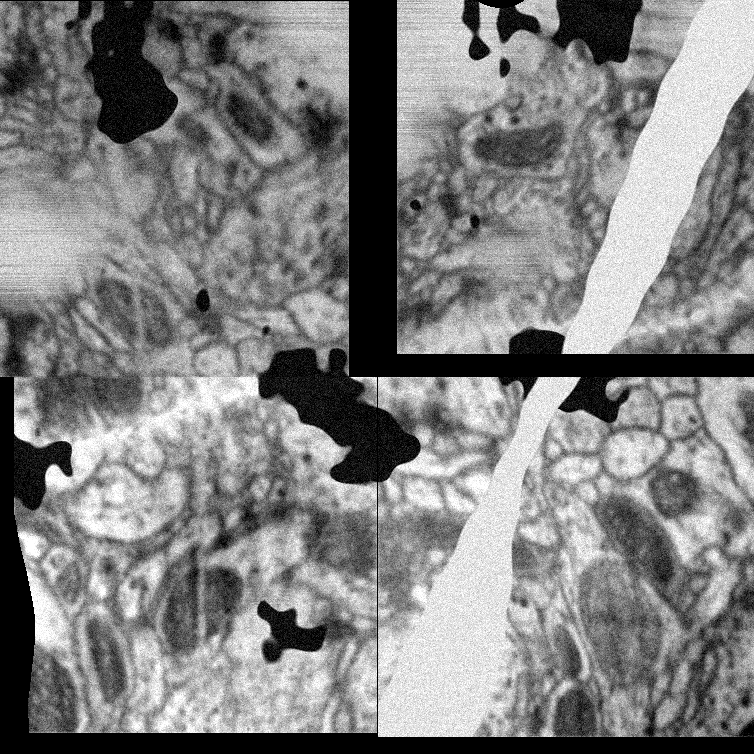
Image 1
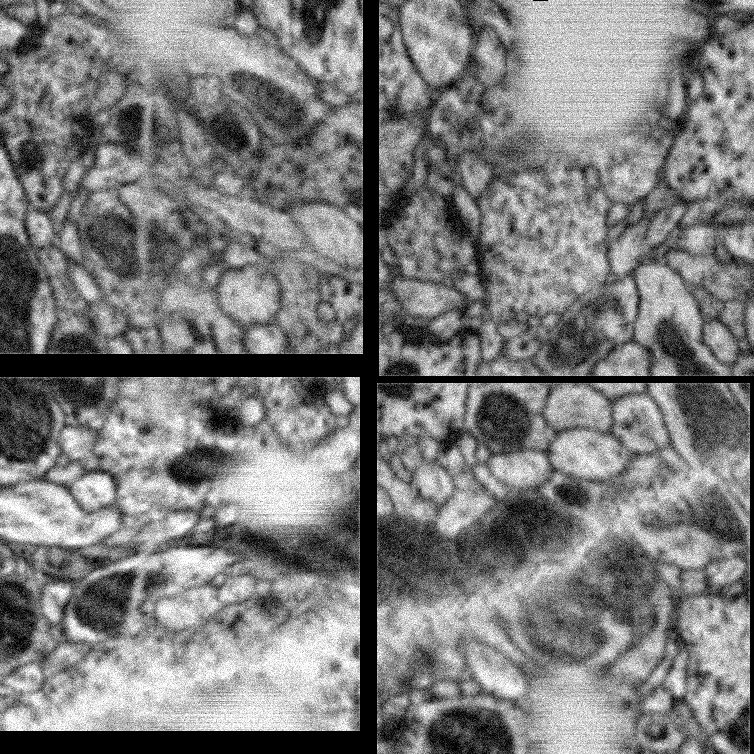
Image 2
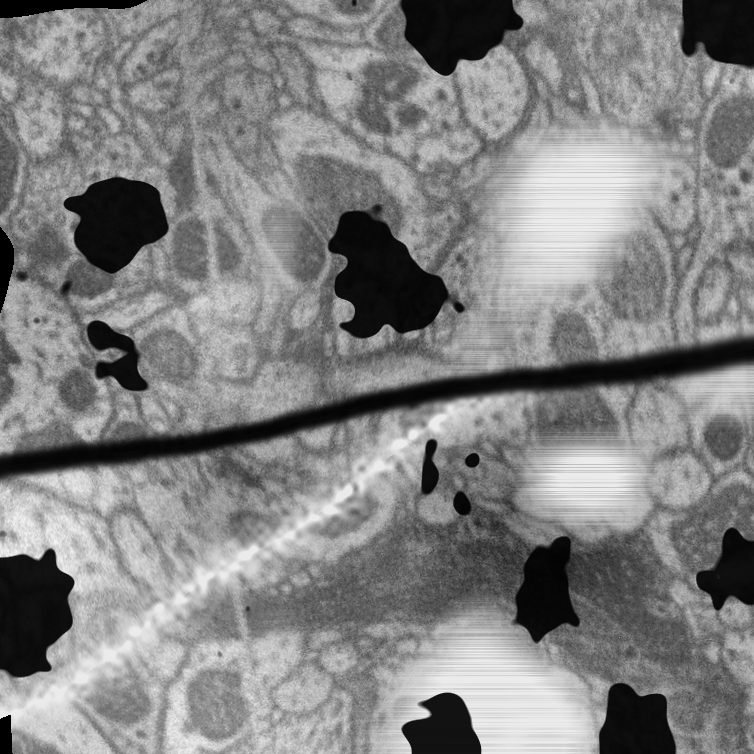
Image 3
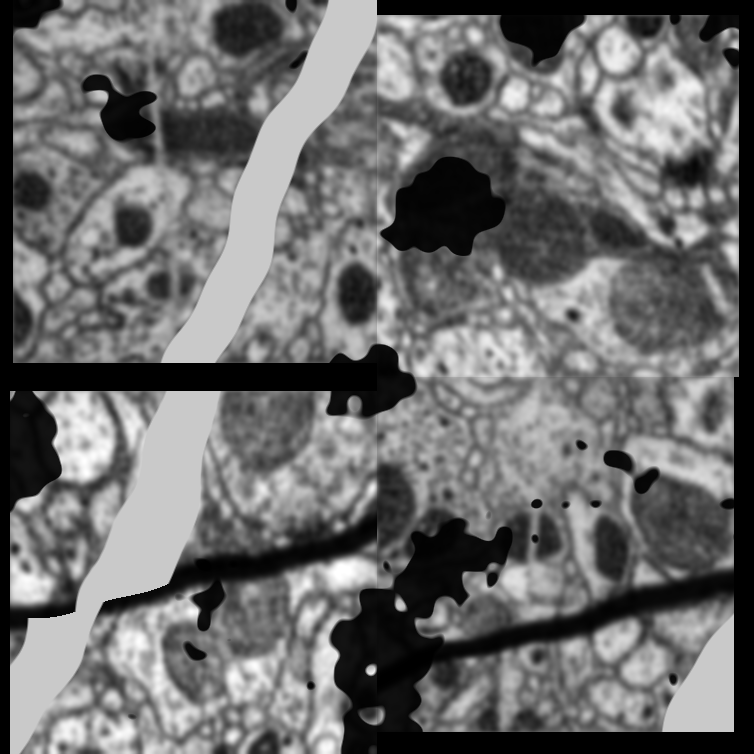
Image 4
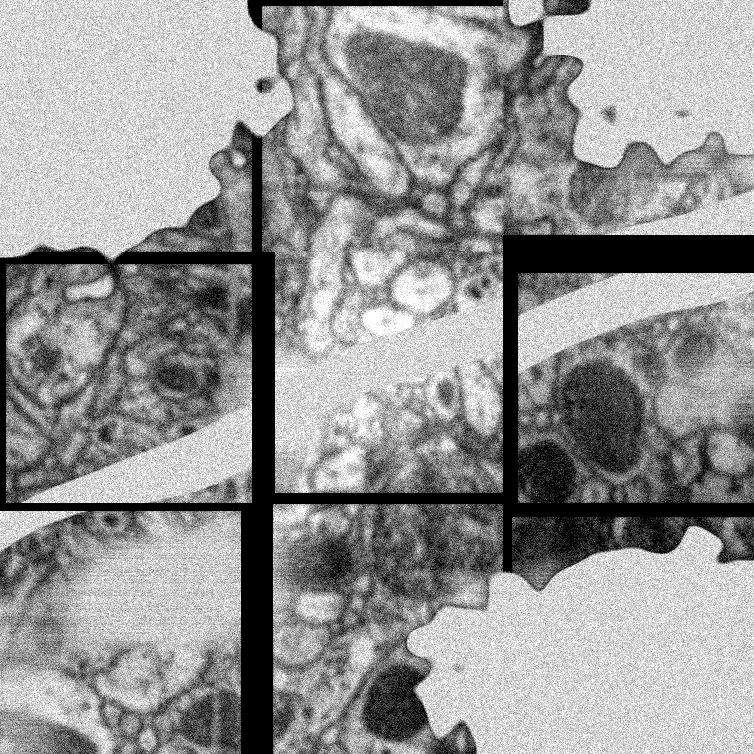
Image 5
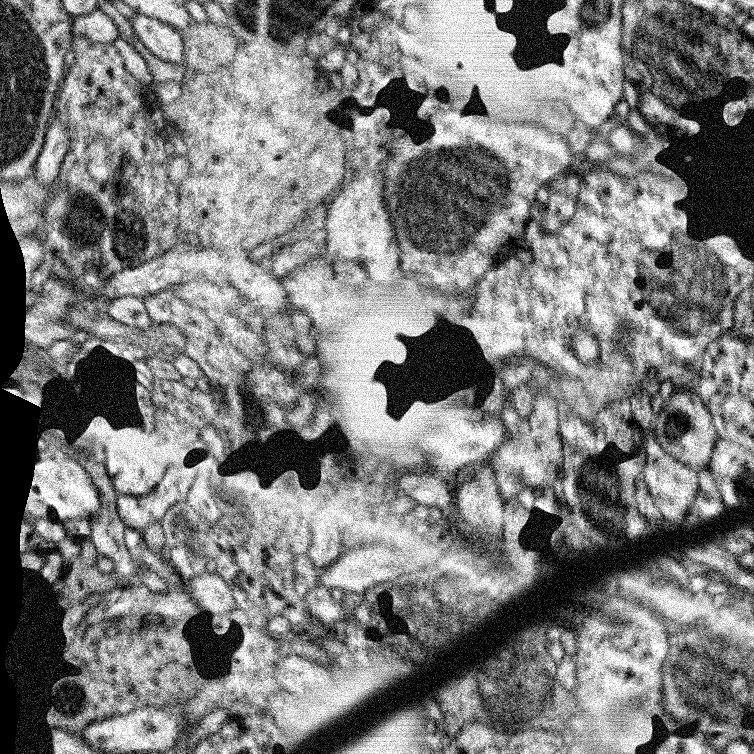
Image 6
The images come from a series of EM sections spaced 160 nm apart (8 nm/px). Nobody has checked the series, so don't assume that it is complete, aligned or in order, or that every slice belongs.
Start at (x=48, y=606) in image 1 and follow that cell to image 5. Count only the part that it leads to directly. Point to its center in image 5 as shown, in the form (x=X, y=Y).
(x=43, y=734)

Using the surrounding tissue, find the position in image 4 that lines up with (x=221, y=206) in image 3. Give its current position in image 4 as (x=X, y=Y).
(x=550, y=488)

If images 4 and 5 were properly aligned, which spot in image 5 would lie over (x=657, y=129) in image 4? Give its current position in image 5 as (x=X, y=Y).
(x=741, y=527)

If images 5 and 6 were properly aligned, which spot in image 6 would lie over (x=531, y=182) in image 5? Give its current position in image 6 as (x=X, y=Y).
(x=557, y=318)

